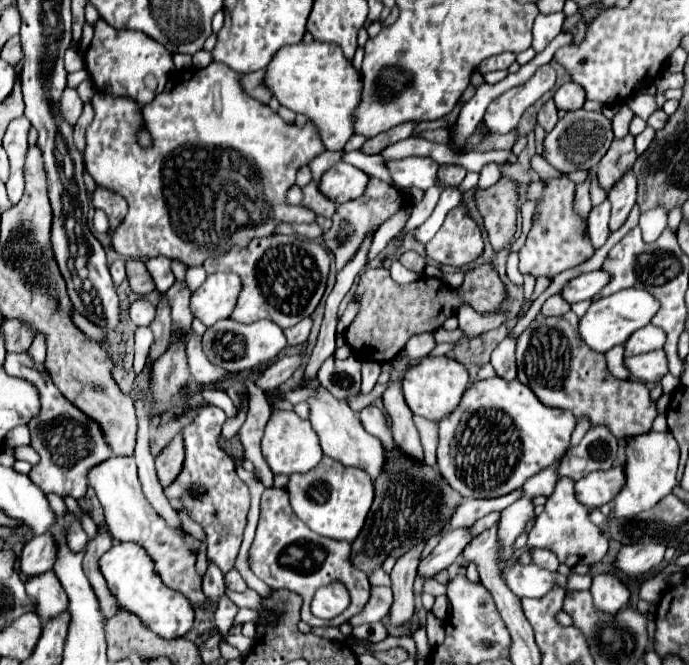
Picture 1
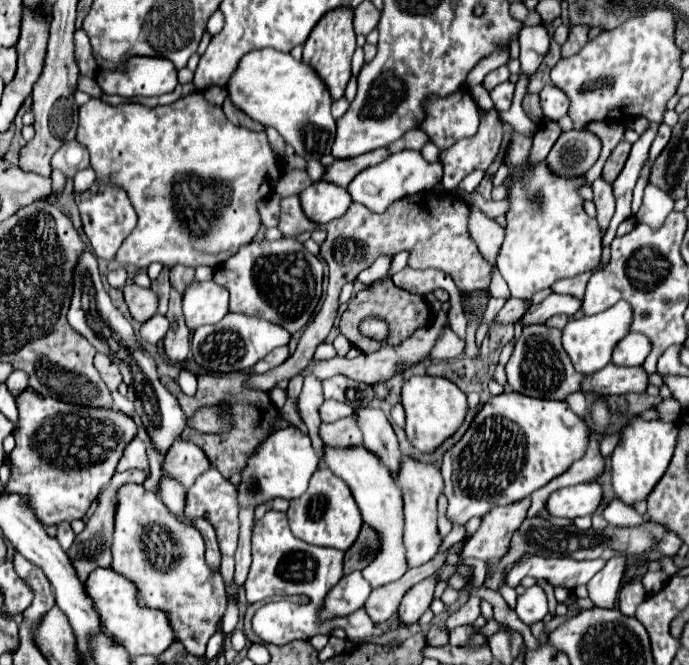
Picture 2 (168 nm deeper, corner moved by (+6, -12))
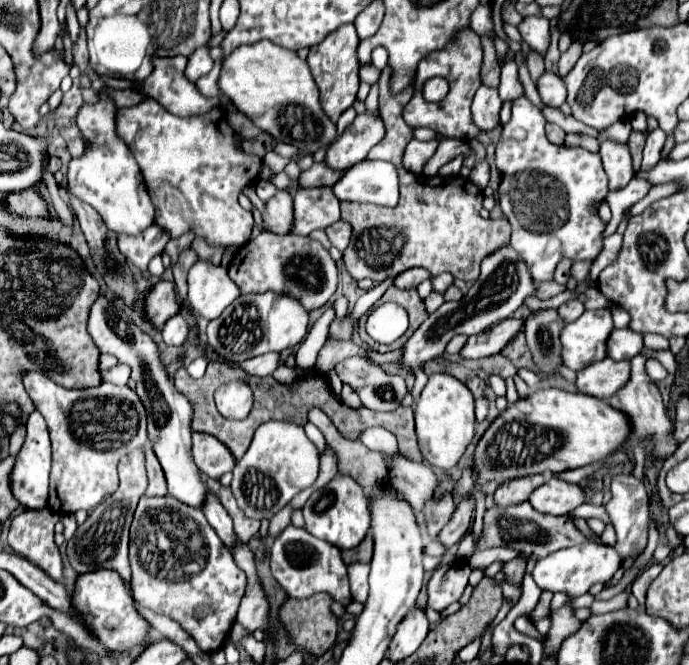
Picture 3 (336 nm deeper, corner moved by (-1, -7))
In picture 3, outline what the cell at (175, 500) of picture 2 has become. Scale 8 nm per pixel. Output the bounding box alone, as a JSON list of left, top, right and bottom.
[88,291,206,507]

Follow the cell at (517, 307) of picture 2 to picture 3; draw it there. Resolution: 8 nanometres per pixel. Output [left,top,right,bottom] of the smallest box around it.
[536,281,566,299]

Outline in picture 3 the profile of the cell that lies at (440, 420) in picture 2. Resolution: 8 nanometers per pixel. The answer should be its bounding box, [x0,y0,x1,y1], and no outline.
[414,373,476,469]

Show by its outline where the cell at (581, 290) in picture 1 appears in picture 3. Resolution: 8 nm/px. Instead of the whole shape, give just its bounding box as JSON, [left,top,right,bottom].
[460,317,524,359]

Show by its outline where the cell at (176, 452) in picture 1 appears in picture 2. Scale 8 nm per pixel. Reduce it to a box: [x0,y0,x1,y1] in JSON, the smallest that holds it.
[163,440,211,488]

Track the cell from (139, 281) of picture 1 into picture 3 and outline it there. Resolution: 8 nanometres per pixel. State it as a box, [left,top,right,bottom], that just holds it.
[144,281,180,329]

